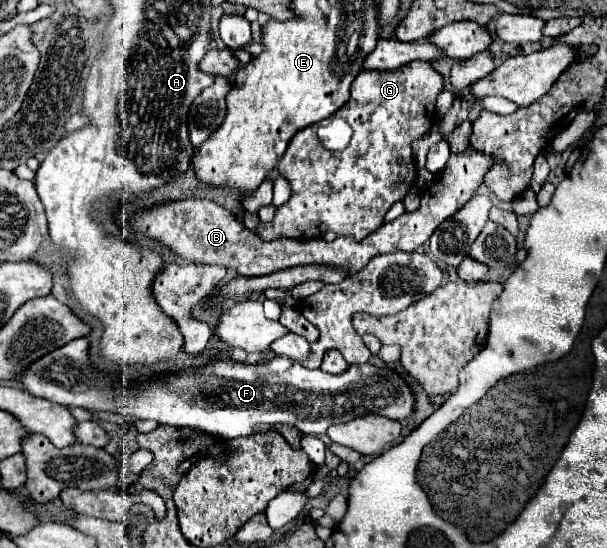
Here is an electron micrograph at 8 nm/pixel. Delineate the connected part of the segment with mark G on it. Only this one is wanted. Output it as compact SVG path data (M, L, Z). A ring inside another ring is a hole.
M416 60L396 70L362 70L352 84L350 102L336 112L336 116L346 120L354 130L350 144L344 150L332 152L320 144L316 136L318 126L308 126L308 130L300 130L300 134L292 138L288 150L280 158L280 166L276 166L278 174L290 182L292 196L284 206L276 208L274 220L268 224L260 222L256 226L256 232L264 240L274 240L280 236L312 240L320 238L326 232L334 232L338 236L350 236L356 242L362 242L370 232L378 230L384 224L384 216L390 206L402 200L416 182L418 168L412 154L412 142L432 128L432 122L436 118L436 96L442 90L444 80L430 62Z

